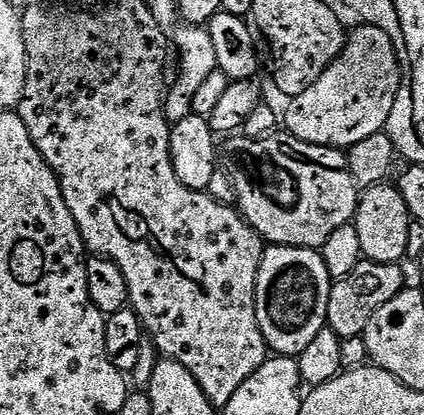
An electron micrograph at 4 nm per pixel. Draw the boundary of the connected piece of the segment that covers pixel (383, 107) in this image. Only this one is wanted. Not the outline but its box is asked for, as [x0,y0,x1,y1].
[283,24,401,148]

